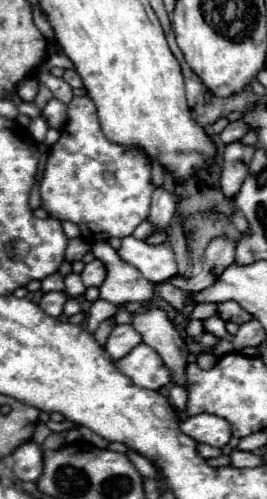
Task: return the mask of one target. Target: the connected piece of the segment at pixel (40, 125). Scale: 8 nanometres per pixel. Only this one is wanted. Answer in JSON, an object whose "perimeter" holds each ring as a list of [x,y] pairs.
{"perimeter":[[[43,116],[33,118],[33,120],[31,120],[31,124],[29,124],[29,132],[31,132],[33,140],[35,140],[35,142],[39,142],[39,144],[45,140],[47,130],[49,130],[49,126],[47,126],[47,122],[45,122],[45,118],[43,118]]]}

